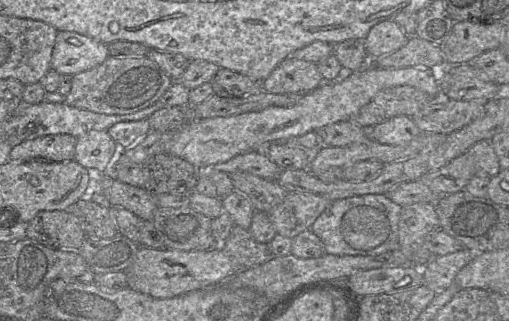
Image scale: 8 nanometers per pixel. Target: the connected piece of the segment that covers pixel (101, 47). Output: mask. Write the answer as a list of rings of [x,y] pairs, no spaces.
[[[58,31],[51,58],[51,69],[60,75],[75,75],[92,69],[110,56],[108,46],[73,31]]]

